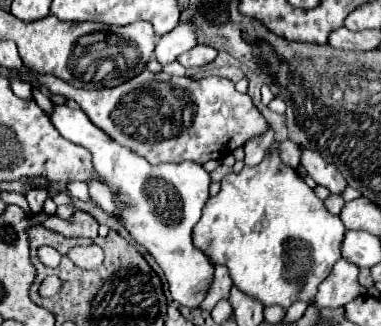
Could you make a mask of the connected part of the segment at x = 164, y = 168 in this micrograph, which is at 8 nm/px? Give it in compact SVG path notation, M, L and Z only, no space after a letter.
M55 106L51 116L53 126L63 138L79 144L91 152L93 172L101 176L103 184L111 190L117 208L115 216L121 218L123 228L131 234L135 244L143 246L159 268L165 272L171 296L185 308L197 308L213 284L215 264L211 258L193 244L193 228L201 218L201 210L209 198L209 174L197 162L157 164L151 166L143 156L121 146L103 130L99 130L83 110Z

